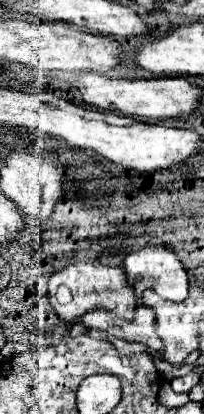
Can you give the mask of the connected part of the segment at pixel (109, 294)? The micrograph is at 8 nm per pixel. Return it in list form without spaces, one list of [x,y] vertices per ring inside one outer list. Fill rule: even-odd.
[[[71,260],[65,264],[65,268],[53,272],[49,278],[49,302],[51,302],[53,310],[59,314],[59,318],[67,324],[75,322],[77,316],[81,316],[87,310],[97,308],[97,306],[113,310],[121,318],[131,320],[133,310],[137,306],[135,292],[125,278],[123,266],[111,266],[101,260],[93,260],[93,262],[91,260],[85,260],[85,262]]]

